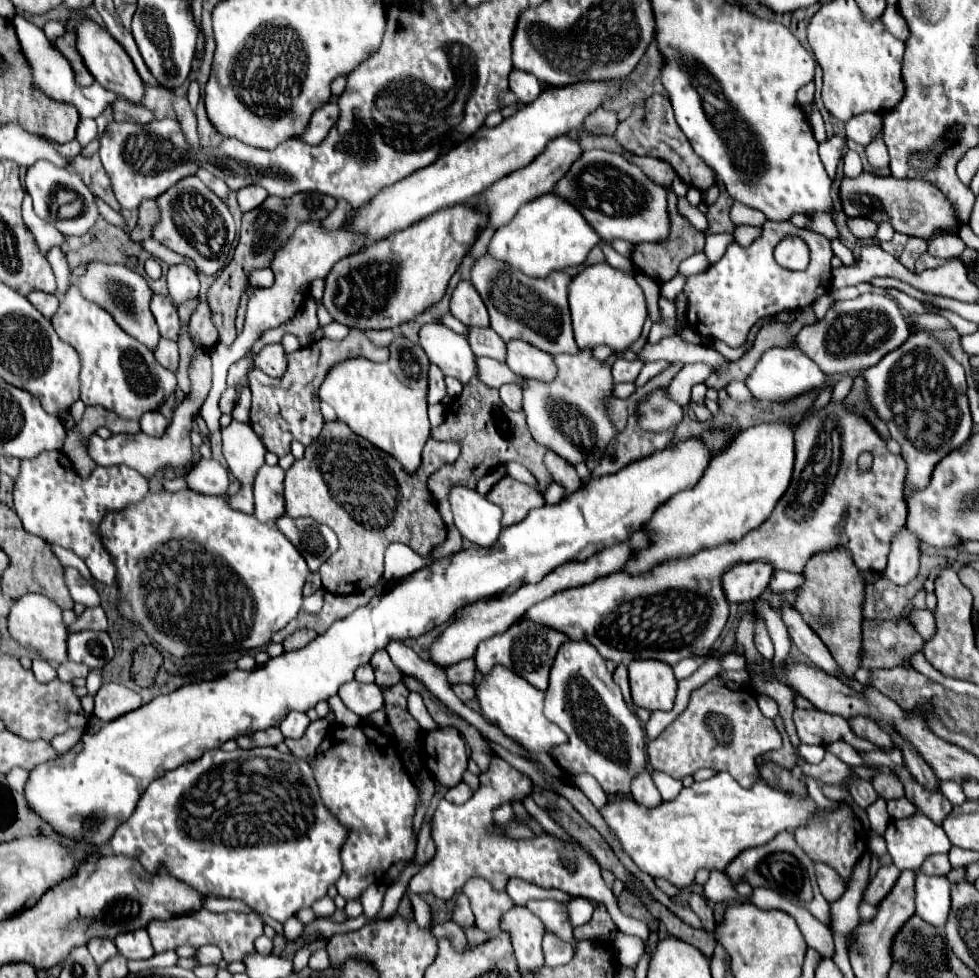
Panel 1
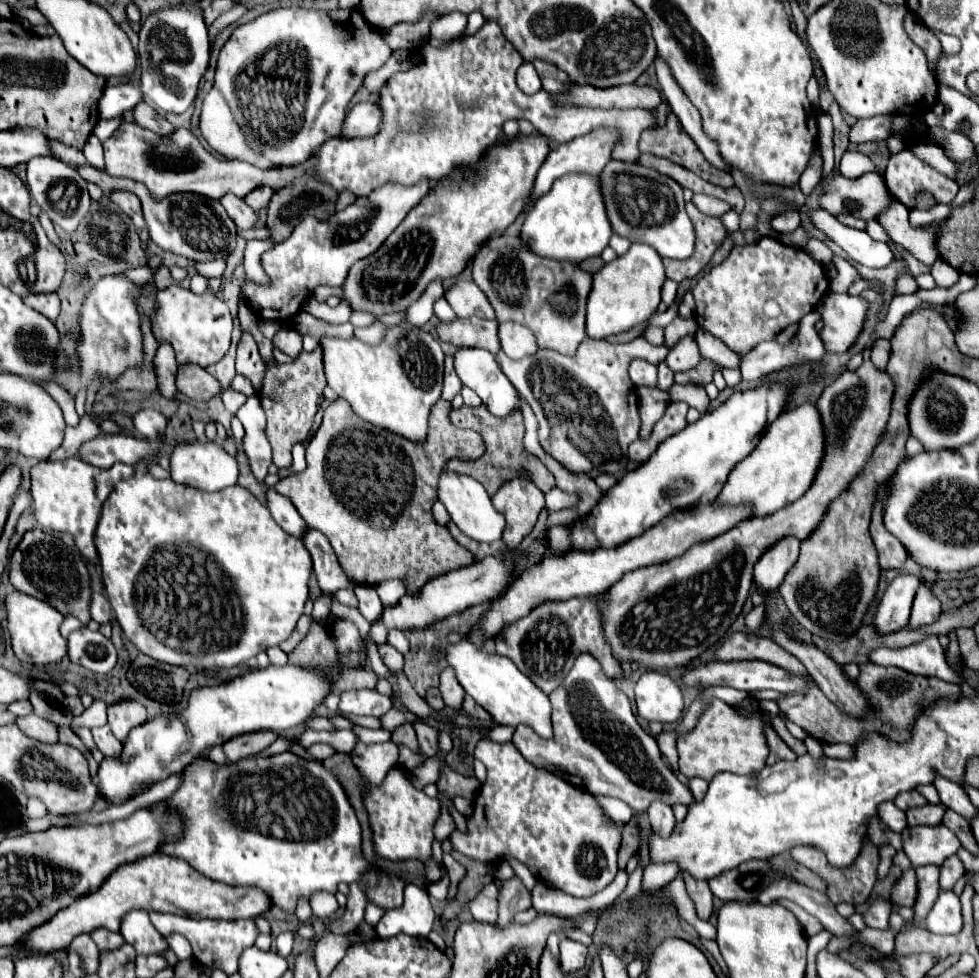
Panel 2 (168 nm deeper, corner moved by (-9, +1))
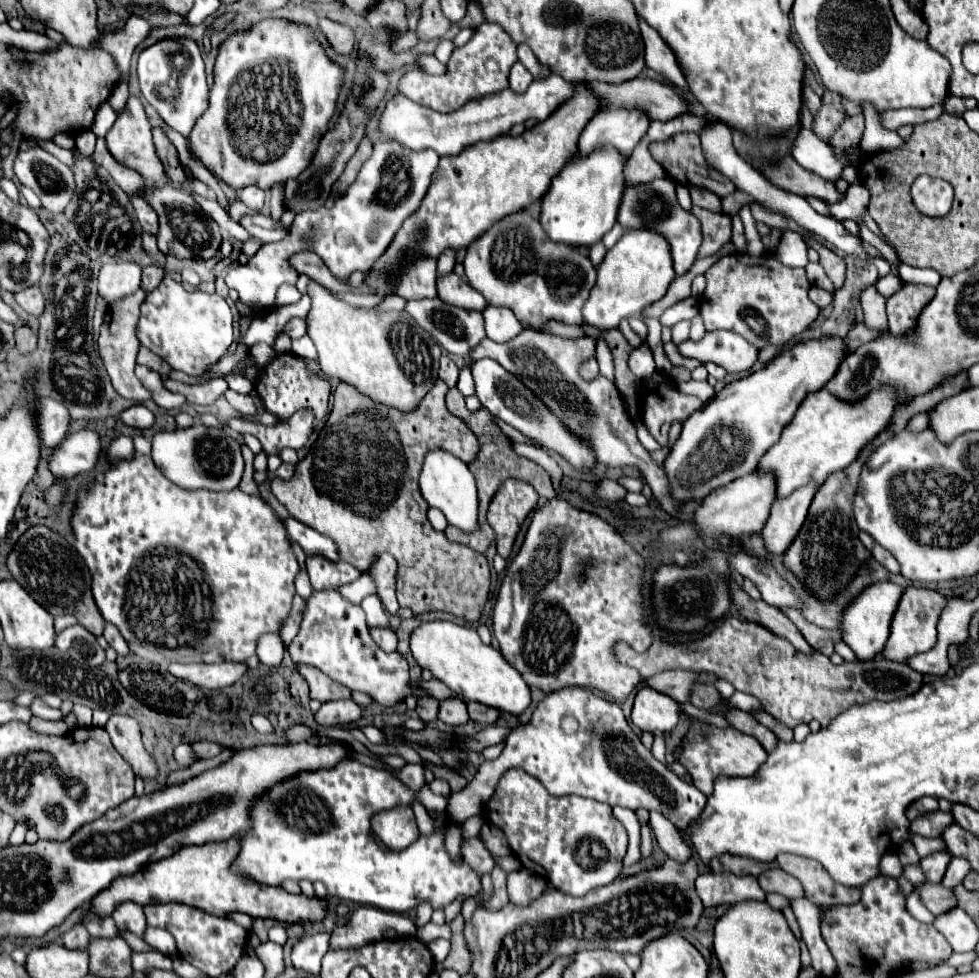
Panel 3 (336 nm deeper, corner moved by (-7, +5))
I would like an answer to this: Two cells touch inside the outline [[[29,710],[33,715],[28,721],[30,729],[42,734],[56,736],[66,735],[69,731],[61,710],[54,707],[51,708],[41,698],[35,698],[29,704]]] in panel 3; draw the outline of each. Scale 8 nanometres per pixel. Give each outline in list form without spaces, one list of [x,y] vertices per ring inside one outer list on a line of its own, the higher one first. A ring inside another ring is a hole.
[[[35,698],[29,704],[29,710],[32,715],[37,716],[38,718],[43,718],[44,720],[56,721],[63,719],[63,713],[60,709],[51,708],[47,703],[42,701],[41,698]]]
[[[34,715],[30,717],[28,726],[30,729],[34,729],[36,732],[47,735],[62,736],[66,735],[66,733],[69,731],[66,722],[64,722],[64,719],[51,721],[44,720],[43,718],[38,718]]]

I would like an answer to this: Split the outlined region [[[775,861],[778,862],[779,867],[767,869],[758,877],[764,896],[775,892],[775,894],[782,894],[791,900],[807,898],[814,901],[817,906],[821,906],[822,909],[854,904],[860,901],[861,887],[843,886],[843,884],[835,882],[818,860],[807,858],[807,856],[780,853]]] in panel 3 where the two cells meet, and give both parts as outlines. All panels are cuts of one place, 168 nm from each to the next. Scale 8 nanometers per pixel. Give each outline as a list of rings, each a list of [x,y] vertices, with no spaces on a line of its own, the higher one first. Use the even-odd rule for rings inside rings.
[[[780,853],[775,861],[778,862],[780,869],[798,878],[804,886],[807,899],[814,901],[822,909],[860,901],[861,887],[843,886],[835,882],[818,860],[807,856]]]
[[[779,867],[764,871],[758,877],[758,882],[760,883],[760,888],[762,888],[764,896],[775,892],[775,894],[782,894],[782,896],[791,900],[807,898],[804,886],[798,881],[798,878],[786,873]]]

